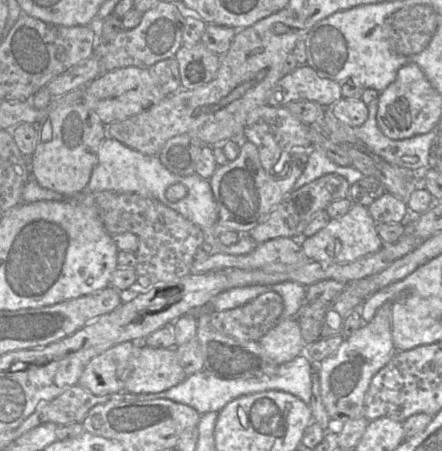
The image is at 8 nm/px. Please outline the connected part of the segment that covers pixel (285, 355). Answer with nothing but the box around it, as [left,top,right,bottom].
[258,318,306,365]

